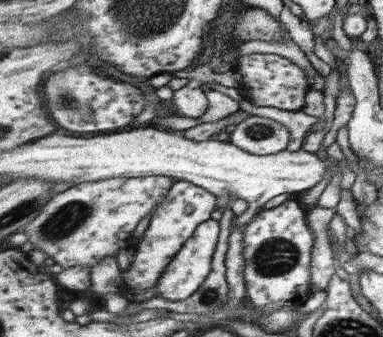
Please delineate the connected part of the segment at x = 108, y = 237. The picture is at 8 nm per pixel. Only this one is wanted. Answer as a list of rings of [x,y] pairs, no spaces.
[[[165,176],[150,177],[118,177],[103,179],[102,181],[90,181],[72,186],[54,197],[43,207],[38,214],[25,228],[28,242],[35,249],[45,253],[47,263],[54,269],[68,269],[69,267],[92,267],[100,263],[109,255],[116,255],[124,245],[126,239],[132,236],[132,231],[140,225],[140,221],[150,215],[150,211],[167,199],[175,184],[175,179],[168,179]]]

